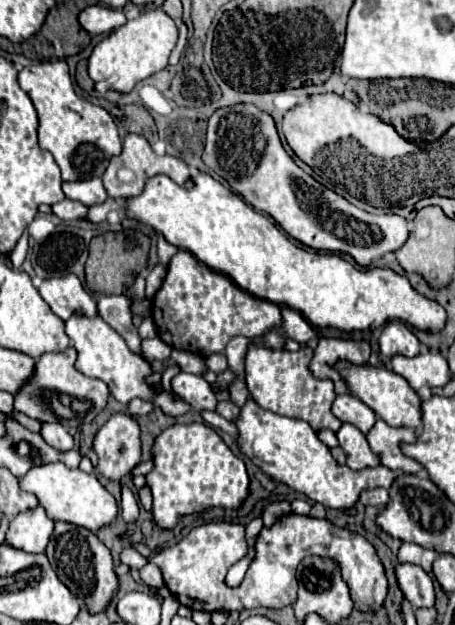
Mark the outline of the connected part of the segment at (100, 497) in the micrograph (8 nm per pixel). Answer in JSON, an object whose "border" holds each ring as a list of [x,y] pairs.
{"border":[[[60,461],[32,467],[24,477],[20,477],[20,489],[36,495],[50,519],[66,521],[72,525],[82,525],[94,533],[100,527],[110,525],[118,515],[118,505],[114,497],[100,485],[96,475],[84,473],[80,469],[68,469]]]}

